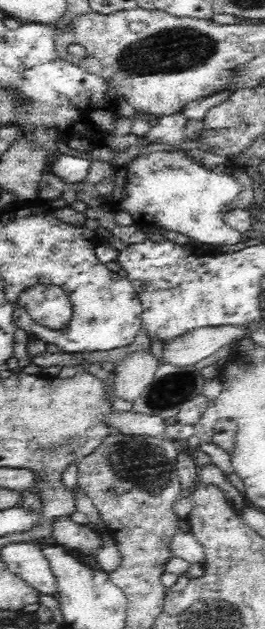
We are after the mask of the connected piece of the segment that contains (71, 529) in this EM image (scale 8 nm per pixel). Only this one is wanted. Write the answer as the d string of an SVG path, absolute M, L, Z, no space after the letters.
M61 517L52 521L50 541L69 549L91 555L101 542L100 533L88 525L78 525L72 517Z

